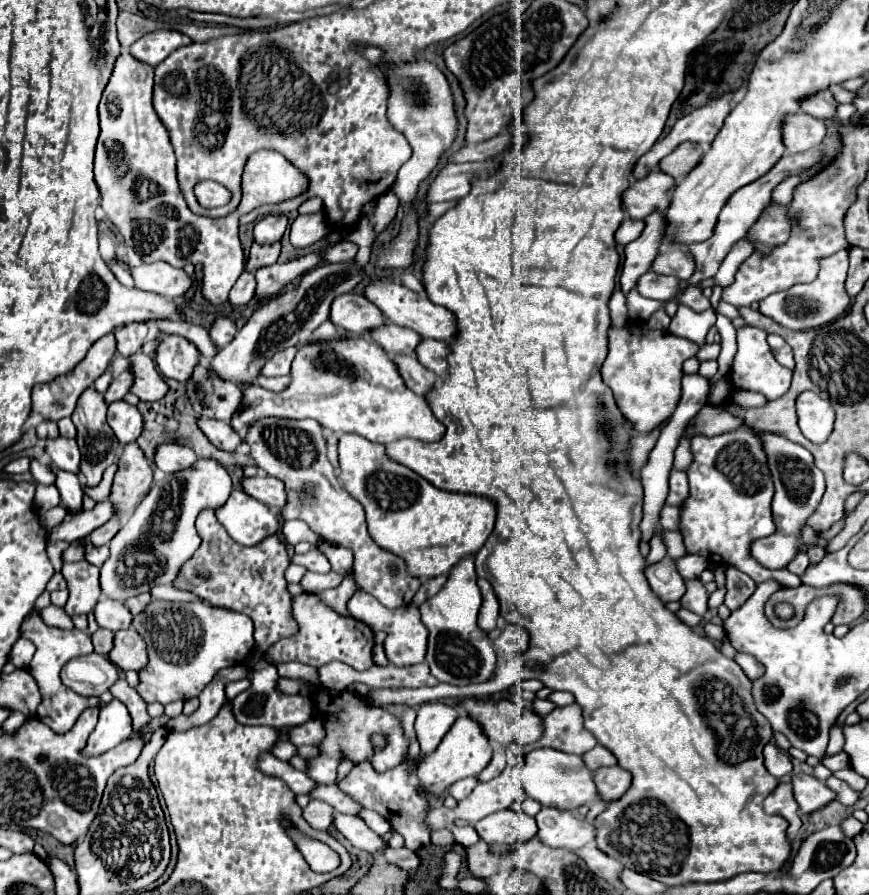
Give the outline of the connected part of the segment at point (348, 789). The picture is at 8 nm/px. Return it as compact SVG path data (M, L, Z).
M406 761L400 767L386 771L384 775L378 775L376 771L372 771L370 763L354 765L354 769L346 775L346 779L342 779L338 783L338 787L346 795L350 795L356 803L360 803L362 807L372 809L372 811L380 813L384 819L388 819L394 825L394 829L404 837L408 849L416 851L430 843L430 831L428 831L428 827L424 827L424 815L426 815L428 801L426 801L426 795L418 793L416 787L410 785Z

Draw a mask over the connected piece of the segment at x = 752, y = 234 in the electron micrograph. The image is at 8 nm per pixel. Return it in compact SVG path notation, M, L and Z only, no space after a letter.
M766 207L760 219L750 227L748 237L754 239L756 249L770 251L774 243L784 243L790 233L790 223L786 219L784 207Z

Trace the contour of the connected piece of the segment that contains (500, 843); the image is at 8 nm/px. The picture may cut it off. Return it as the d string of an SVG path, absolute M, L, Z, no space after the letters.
M504 809L488 815L474 823L474 829L496 855L504 853L504 849L514 849L530 841L538 831L534 817L528 817L526 813L514 809Z

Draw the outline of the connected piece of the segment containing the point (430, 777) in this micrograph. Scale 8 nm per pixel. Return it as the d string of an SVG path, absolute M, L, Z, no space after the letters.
M460 715L456 719L456 723L452 725L452 729L446 733L446 737L442 739L442 743L424 757L424 761L420 763L416 775L420 781L420 789L428 795L440 797L442 793L446 793L450 789L452 783L464 779L464 777L474 777L478 775L492 759L492 747L486 739L486 735L482 735L480 725L476 725L470 717Z

